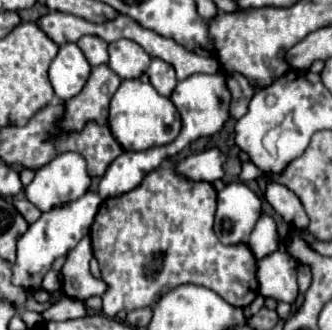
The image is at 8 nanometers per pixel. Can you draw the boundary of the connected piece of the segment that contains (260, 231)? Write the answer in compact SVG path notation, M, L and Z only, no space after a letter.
M269 215L259 217L247 245L251 253L255 255L255 259L261 259L279 249L279 233L275 229L275 221Z

